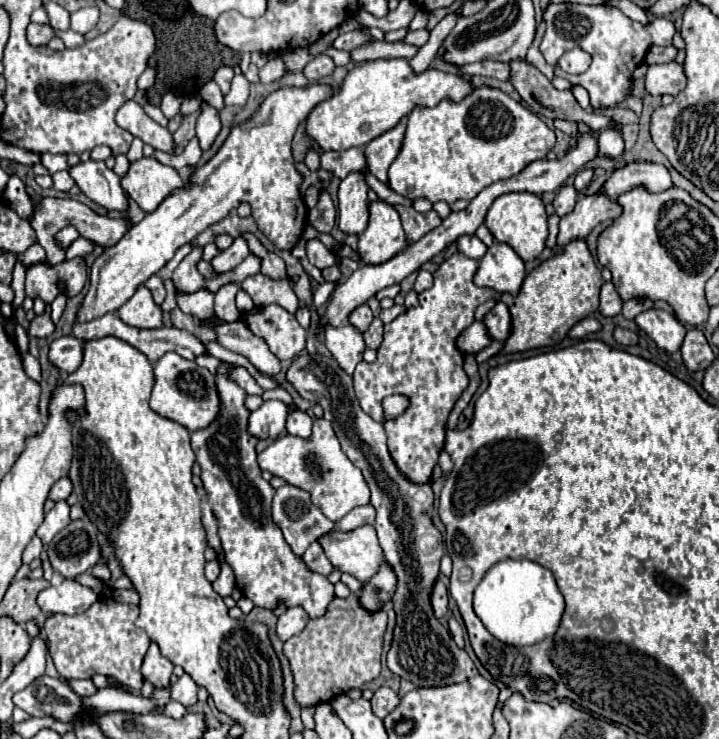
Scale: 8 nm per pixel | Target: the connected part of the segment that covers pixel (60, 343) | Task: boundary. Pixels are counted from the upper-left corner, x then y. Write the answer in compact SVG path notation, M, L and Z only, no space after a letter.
M69 334L56 339L50 345L50 361L62 371L72 373L80 367L80 361L84 357L84 341Z

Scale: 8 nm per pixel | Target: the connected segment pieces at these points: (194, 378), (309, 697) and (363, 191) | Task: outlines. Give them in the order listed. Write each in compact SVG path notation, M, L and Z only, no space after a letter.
M166 353L154 363L154 387L150 397L150 409L158 415L184 425L188 431L198 431L208 427L218 417L220 397L216 391L214 375L198 367L194 361L180 357L178 353Z
M350 593L346 599L334 597L324 617L310 619L308 625L284 643L284 655L290 661L294 677L294 699L300 707L332 701L354 687L380 675L382 637L386 631L386 611L368 613L360 605L360 595Z
M350 173L338 189L338 229L344 235L360 235L368 225L368 185L362 173Z

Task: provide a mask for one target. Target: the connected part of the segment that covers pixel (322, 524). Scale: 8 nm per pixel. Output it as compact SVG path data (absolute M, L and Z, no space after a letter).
M294 485L276 489L272 519L296 555L302 555L312 541L334 529L334 523L312 505L308 491Z

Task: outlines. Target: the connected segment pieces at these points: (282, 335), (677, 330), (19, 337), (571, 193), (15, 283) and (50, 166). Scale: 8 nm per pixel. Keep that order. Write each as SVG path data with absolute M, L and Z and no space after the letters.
M280 305L262 307L258 315L246 319L246 325L268 343L270 351L280 361L292 361L306 347L306 331L296 317Z
M650 309L640 313L634 321L660 349L674 353L682 347L686 327L668 311Z
M17 322L15 325L16 345L21 354L28 352L29 336L24 328Z
M564 185L554 199L554 209L558 217L564 217L566 213L570 213L576 205L576 199L578 199L578 191L572 185Z
M18 263L16 269L14 269L14 279L12 279L12 289L14 289L14 293L16 293L14 303L12 303L14 307L22 305L24 297L26 297L26 293L24 293L24 273L26 273L26 267L24 267L22 263Z
M42 153L40 155L40 163L50 171L50 173L56 173L56 171L62 171L62 169L68 169L66 165L66 157L64 155L52 155L52 153Z

